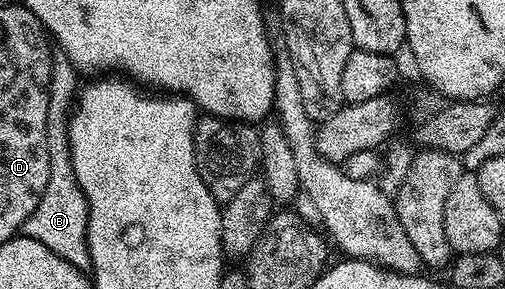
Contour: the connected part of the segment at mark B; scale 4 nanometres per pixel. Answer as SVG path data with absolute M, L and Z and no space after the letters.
M58 50L52 51L51 77L47 87L49 94L47 149L51 155L49 186L45 186L45 194L41 194L41 202L37 202L37 210L33 210L29 218L25 218L21 232L22 235L49 246L49 250L65 258L65 262L87 270L91 266L91 255L87 249L87 199L75 177L75 171L71 165L71 147L67 144L67 125L80 86L80 73L69 62L66 54Z

